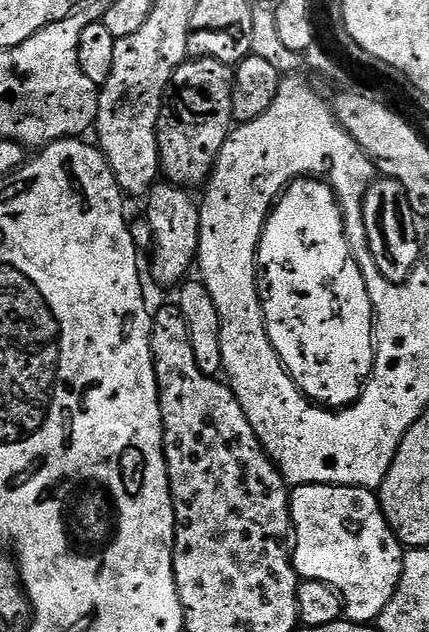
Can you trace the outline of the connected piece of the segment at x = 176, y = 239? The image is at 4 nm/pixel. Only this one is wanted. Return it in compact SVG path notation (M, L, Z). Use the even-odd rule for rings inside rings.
M158 182L149 191L148 199L145 201L147 204L144 218L150 223L154 239L152 245L154 257L150 260L150 272L154 275L155 282L163 284L166 288L172 287L173 289L181 285L191 275L198 259L200 204L197 199L193 200L190 196L193 195L187 189L177 188L169 182Z

